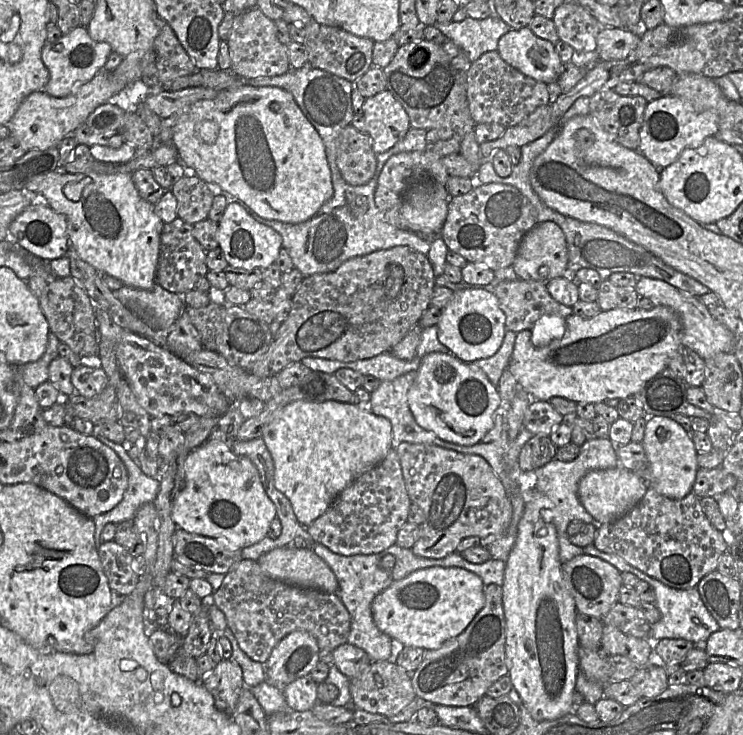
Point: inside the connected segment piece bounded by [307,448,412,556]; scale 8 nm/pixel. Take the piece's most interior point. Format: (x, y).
(365, 517)

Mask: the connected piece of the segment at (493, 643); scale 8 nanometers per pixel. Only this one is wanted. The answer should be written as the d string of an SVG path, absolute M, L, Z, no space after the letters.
M497 584L485 585L484 595L483 608L462 633L438 649L425 650L422 662L411 673L416 696L435 704L475 706L496 680L508 675L502 587Z

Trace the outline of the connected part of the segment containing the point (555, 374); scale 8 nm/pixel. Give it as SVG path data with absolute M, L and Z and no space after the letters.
M660 304L650 310L616 308L590 317L571 314L560 338L540 340L537 332L516 333L509 370L526 392L541 401L558 396L594 404L633 396L683 347L680 316Z

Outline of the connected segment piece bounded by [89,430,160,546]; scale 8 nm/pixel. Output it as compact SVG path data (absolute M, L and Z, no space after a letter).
M96 433L89 434L113 449L123 460L128 471L128 488L122 500L110 511L93 517L95 524L94 540L101 544L101 532L107 523L120 523L133 519L137 510L144 504L154 502L159 491L159 480L149 477L142 472L139 466L130 458L128 451L120 443L114 442Z

